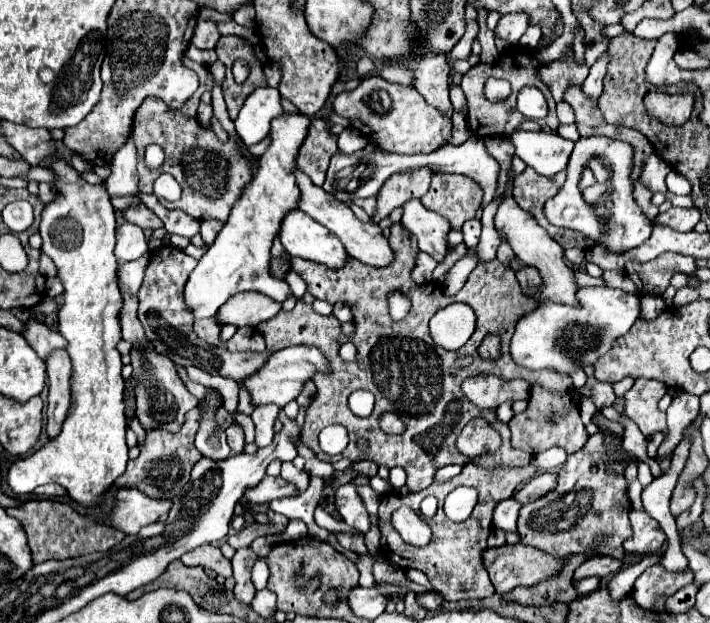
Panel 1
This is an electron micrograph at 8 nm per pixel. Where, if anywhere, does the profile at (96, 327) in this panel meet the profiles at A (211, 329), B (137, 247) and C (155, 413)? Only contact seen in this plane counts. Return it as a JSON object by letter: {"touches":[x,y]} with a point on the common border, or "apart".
{"A":"apart","B":{"touches":[114,246]},"C":{"touches":[119,317]}}

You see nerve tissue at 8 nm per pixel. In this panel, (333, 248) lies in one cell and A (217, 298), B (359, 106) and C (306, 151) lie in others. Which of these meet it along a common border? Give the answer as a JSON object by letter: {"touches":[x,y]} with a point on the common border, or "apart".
{"A":{"touches":[283,217]},"B":"apart","C":"apart"}

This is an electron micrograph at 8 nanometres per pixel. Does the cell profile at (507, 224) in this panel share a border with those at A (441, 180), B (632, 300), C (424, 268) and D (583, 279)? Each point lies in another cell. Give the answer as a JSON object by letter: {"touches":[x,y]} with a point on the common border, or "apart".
{"A":"apart","B":{"touches":[561,302]},"C":"apart","D":{"touches":[573,278]}}

